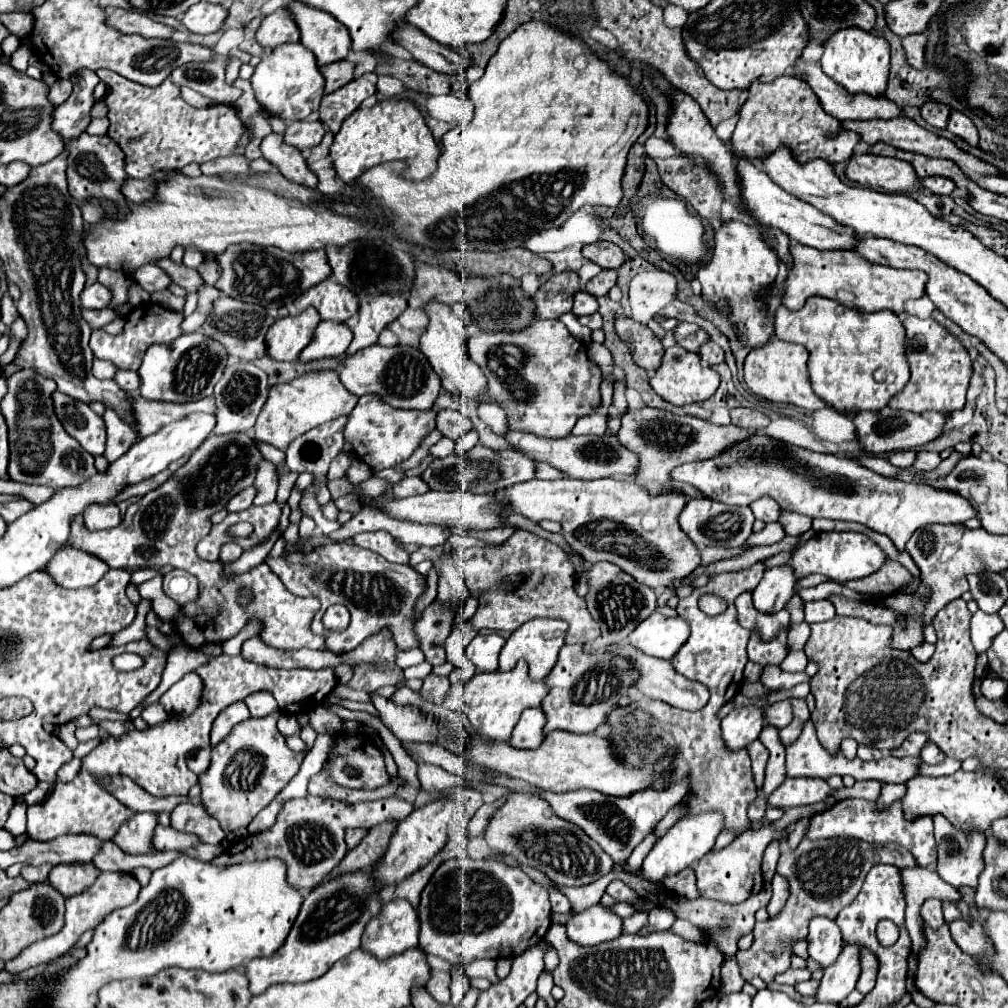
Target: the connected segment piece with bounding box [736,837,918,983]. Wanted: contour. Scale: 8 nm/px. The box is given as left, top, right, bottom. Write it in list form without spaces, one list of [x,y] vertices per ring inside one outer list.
[[[832,839],[832,841],[800,841],[800,845],[794,851],[784,849],[778,861],[778,873],[786,875],[790,881],[790,897],[784,905],[784,909],[778,913],[776,919],[768,919],[764,923],[756,923],[754,927],[754,943],[746,951],[738,951],[736,959],[740,963],[740,973],[746,981],[760,977],[762,981],[770,983],[776,973],[786,971],[790,967],[790,953],[792,945],[796,941],[804,941],[808,935],[808,923],[812,917],[828,917],[836,919],[836,915],[848,907],[862,883],[866,873],[876,863],[888,863],[896,865],[898,869],[916,867],[916,859],[906,853],[906,849],[900,849],[898,845],[884,845],[880,851],[864,841],[856,839]]]

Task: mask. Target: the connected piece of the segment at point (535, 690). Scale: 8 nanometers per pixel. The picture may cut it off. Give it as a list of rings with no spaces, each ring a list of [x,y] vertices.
[[[518,661],[518,665],[510,671],[476,673],[470,681],[452,685],[446,693],[446,701],[450,701],[456,711],[468,715],[470,725],[478,733],[482,733],[484,737],[508,743],[512,729],[520,719],[520,713],[526,707],[538,707],[540,701],[546,697],[546,693],[548,693],[548,687],[544,685],[544,681],[532,681],[528,677],[528,665],[524,665],[524,661]]]

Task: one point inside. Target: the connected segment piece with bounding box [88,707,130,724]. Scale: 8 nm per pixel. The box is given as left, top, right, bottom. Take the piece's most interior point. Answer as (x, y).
(98, 714)

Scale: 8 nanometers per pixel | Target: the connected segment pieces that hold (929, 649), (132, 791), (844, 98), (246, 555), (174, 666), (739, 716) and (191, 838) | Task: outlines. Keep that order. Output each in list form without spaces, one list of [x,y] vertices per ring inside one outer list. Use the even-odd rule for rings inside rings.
[[[924,642],[923,644],[916,646],[912,649],[911,654],[918,661],[926,662],[933,655],[935,651],[935,645]]]
[[[112,777],[112,779],[104,779],[104,783],[108,785],[108,789],[112,789],[114,797],[118,797],[120,803],[136,809],[136,811],[172,811],[172,807],[190,801],[190,797],[166,797],[166,799],[156,799],[150,793],[146,793],[144,789],[140,789],[132,779],[128,777]]]
[[[800,61],[796,63],[794,67],[794,75],[806,79],[810,83],[810,87],[814,89],[814,93],[818,95],[822,107],[826,113],[830,113],[832,117],[840,119],[840,121],[848,121],[848,119],[860,119],[860,121],[868,121],[868,119],[894,119],[894,117],[904,117],[904,109],[900,109],[892,99],[888,101],[886,95],[880,95],[880,97],[872,97],[868,93],[848,93],[842,85],[838,85],[836,81],[832,81],[828,75],[824,75],[824,71],[820,69],[818,63],[814,65],[802,65]]]
[[[280,531],[272,533],[272,541],[268,541],[268,545],[260,545],[260,549],[250,549],[250,551],[244,551],[244,553],[242,553],[242,557],[240,557],[238,561],[234,561],[232,565],[224,567],[224,573],[234,577],[234,575],[242,575],[242,573],[246,573],[246,571],[254,569],[256,565],[264,563],[266,555],[270,553],[270,549],[272,549],[274,541],[278,539],[278,535],[280,535]]]
[[[180,644],[167,655],[165,669],[162,673],[160,685],[151,692],[144,701],[129,716],[131,720],[139,717],[145,706],[159,701],[160,697],[186,673],[195,671],[199,666],[212,661],[214,657],[208,657],[203,653],[196,653],[184,644]]]
[[[760,707],[734,709],[722,719],[722,741],[728,751],[746,749],[762,731]]]
[[[156,827],[154,833],[154,845],[160,851],[184,851],[188,847],[194,847],[200,843],[200,837],[196,837],[194,833],[184,833],[184,831],[176,831],[174,827]]]

